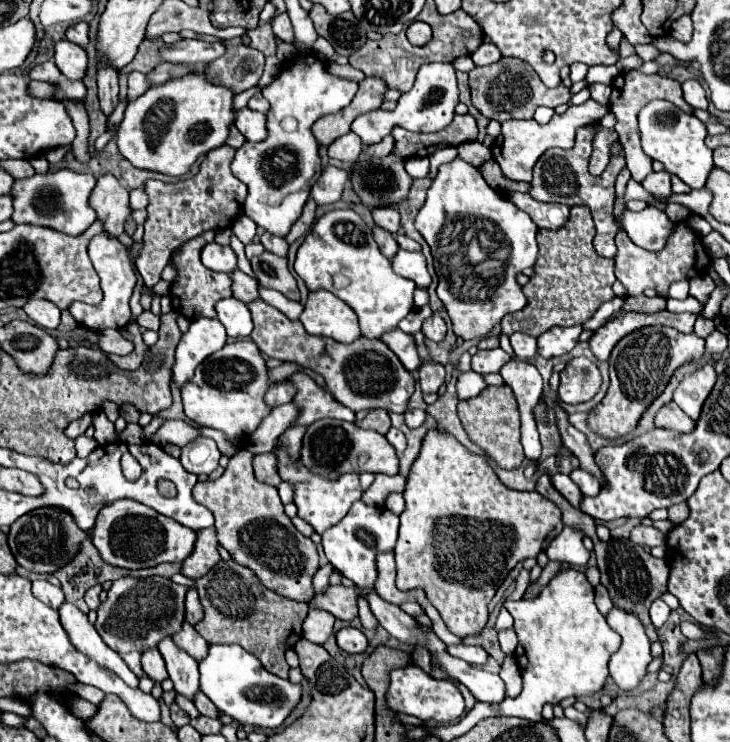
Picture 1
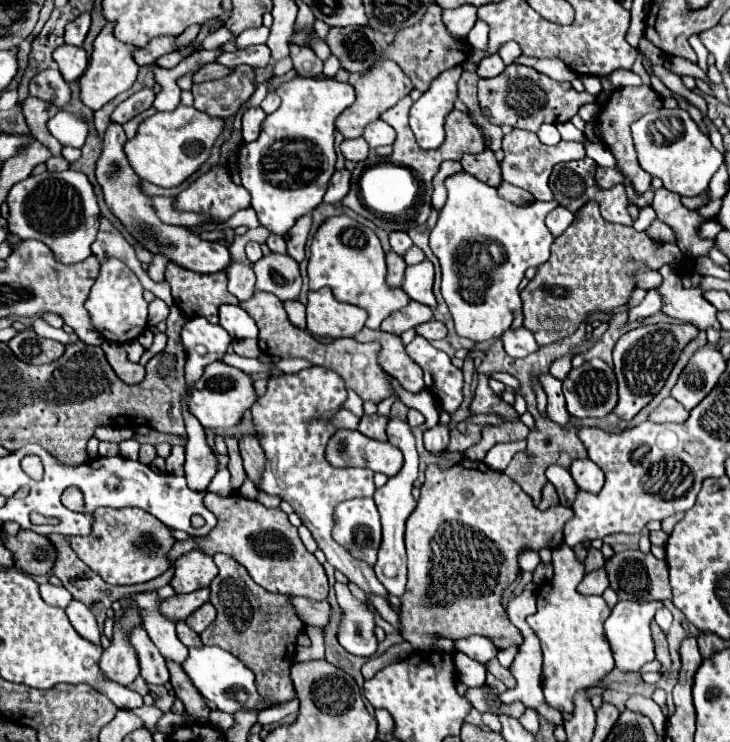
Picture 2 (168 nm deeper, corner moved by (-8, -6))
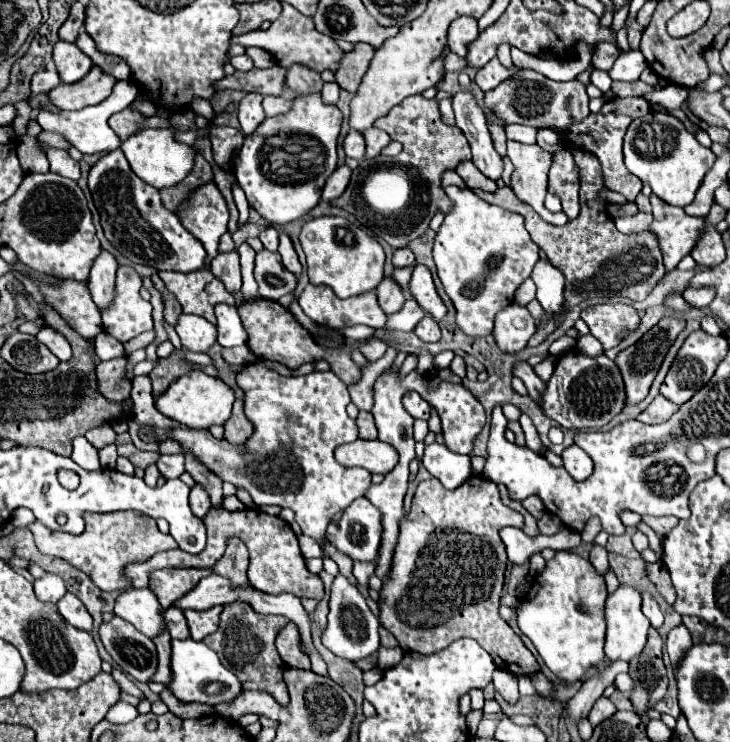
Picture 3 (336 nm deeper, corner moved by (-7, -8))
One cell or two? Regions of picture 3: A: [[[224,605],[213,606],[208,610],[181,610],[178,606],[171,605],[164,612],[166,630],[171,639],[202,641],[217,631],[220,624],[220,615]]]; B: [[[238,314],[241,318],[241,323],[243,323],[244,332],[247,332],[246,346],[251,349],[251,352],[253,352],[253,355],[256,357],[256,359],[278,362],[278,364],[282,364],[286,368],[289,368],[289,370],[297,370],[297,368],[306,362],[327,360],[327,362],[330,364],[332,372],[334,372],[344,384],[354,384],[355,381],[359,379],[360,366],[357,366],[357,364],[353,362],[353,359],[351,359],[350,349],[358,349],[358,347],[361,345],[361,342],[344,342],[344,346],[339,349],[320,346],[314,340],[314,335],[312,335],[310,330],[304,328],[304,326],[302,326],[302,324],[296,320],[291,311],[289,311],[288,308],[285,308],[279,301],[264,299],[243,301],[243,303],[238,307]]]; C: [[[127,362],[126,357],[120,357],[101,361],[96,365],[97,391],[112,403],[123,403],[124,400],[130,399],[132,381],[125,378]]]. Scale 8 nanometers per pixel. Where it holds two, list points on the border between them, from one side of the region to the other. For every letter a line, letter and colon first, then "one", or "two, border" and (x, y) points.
A: two, border (184, 610), (183, 614), (190, 637)
B: one
C: one

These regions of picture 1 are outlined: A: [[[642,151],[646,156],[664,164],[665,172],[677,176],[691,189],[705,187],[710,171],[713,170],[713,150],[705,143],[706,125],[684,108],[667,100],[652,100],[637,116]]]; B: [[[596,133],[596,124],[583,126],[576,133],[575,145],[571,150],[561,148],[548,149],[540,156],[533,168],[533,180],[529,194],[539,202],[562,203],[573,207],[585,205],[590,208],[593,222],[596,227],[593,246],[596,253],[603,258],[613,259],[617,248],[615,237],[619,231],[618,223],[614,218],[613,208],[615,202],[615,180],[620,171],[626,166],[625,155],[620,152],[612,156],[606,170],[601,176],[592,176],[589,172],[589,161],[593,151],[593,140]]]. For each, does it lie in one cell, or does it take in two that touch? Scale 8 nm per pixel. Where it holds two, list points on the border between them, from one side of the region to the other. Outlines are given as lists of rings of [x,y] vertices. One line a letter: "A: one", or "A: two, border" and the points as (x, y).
A: one
B: one

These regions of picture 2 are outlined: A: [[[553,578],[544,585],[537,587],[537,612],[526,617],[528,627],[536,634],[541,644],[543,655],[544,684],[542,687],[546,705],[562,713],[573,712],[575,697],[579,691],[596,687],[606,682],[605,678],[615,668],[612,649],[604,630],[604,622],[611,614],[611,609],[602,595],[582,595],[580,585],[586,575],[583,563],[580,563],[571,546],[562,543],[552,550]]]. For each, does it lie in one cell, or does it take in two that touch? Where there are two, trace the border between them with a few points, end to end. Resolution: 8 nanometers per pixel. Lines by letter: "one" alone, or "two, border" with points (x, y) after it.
A: one

